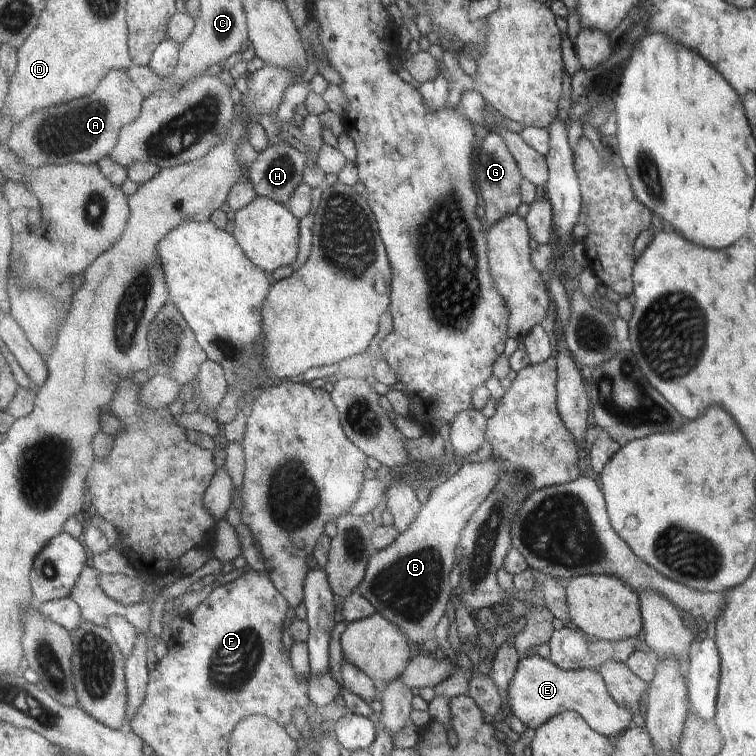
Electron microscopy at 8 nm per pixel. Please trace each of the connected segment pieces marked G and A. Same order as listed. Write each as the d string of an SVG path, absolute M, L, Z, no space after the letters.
M489 132L487 137L482 139L480 147L473 148L471 162L473 162L473 176L471 178L475 181L476 188L481 192L481 196L486 203L484 209L486 225L489 227L487 230L489 230L502 218L515 215L517 208L524 202L520 195L520 184L524 176L518 162L510 153L506 141L493 132Z
M113 69L91 96L43 109L16 124L7 144L26 162L25 169L46 164L97 165L118 145L122 128L141 116L145 100L126 70Z

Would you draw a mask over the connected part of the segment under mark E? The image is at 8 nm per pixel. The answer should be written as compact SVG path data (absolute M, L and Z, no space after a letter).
M535 654L520 660L516 677L510 686L509 699L511 713L535 731L562 712L577 711L602 735L618 737L619 733L631 726L631 718L637 712L623 707L613 698L599 670L585 667L568 671L550 659Z

